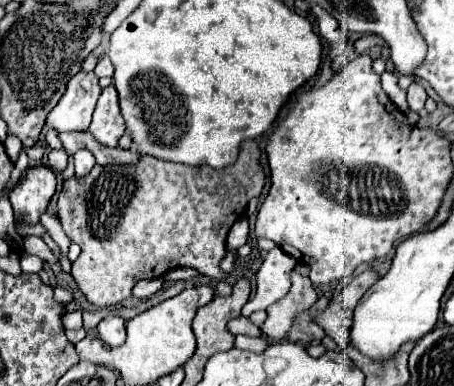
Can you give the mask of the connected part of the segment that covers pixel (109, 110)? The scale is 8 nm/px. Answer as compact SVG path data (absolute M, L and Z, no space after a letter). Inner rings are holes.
M112 83L102 89L88 131L106 147L116 147L118 139L124 135L124 119L118 107L118 93Z

